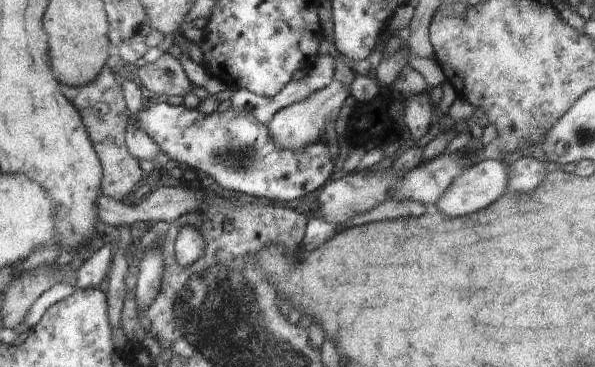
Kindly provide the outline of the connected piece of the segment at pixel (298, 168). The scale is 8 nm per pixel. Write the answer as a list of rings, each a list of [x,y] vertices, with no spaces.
[[[144,103],[144,105],[129,108],[129,121],[142,129],[162,152],[174,159],[182,168],[191,168],[196,173],[206,173],[212,177],[224,190],[233,190],[246,193],[249,196],[266,198],[271,201],[296,201],[302,199],[308,193],[320,189],[332,175],[334,163],[330,157],[330,147],[322,145],[322,142],[310,143],[304,149],[282,149],[274,143],[267,125],[259,123],[254,115],[242,113],[229,108],[224,113],[203,115],[199,109],[188,109],[184,104],[171,105],[170,103]]]

